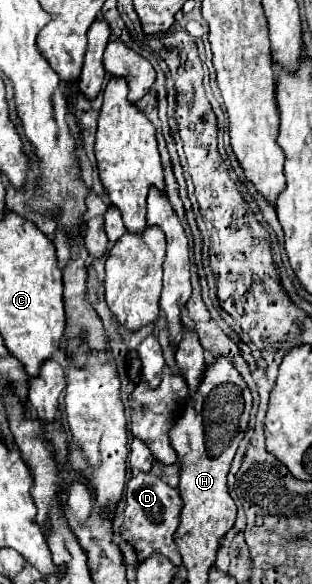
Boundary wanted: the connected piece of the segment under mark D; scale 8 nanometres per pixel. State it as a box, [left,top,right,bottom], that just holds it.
[118,473,182,565]

